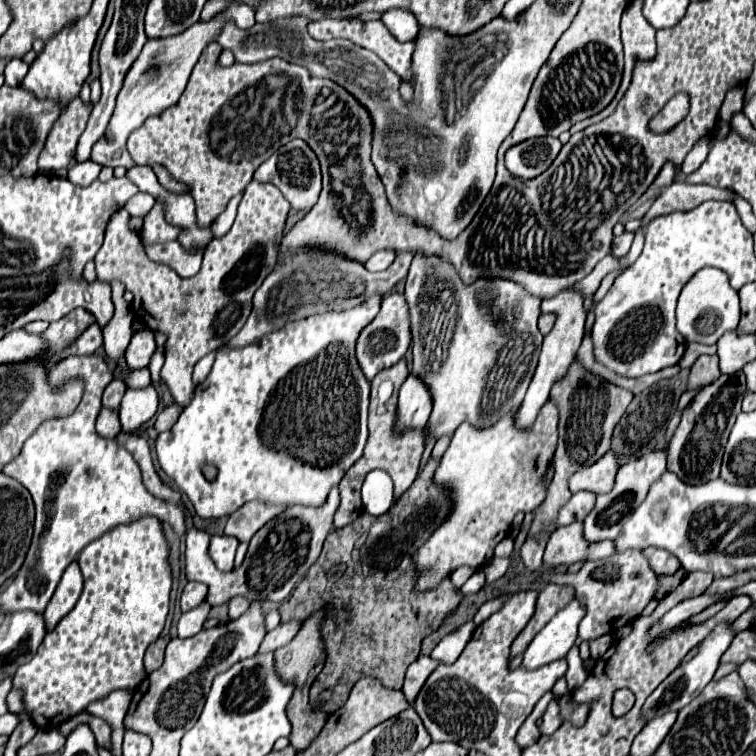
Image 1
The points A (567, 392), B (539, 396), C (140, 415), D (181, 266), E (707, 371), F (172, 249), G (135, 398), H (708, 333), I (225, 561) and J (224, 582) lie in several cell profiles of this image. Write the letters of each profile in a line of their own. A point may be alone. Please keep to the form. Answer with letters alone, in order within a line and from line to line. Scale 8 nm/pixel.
A
B
C G
D F
E
H
I
J

